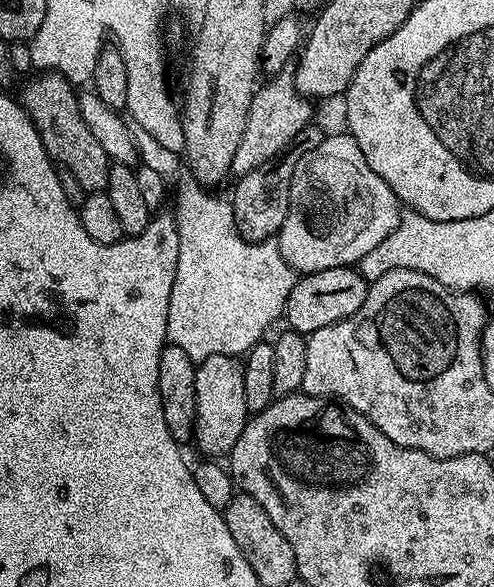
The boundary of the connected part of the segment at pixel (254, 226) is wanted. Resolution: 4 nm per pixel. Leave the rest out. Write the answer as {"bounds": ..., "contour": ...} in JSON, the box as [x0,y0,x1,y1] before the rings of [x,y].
{"bounds":[230,125,326,243],"contour":[[[309,125],[286,145],[286,149],[278,152],[266,165],[258,165],[258,169],[250,169],[245,175],[235,180],[236,192],[232,195],[230,206],[236,218],[238,233],[251,243],[263,243],[279,236],[282,221],[286,221],[286,213],[290,205],[290,181],[294,177],[294,169],[298,169],[298,161],[310,153],[310,149],[318,149],[326,137],[326,131],[317,125]]]}

